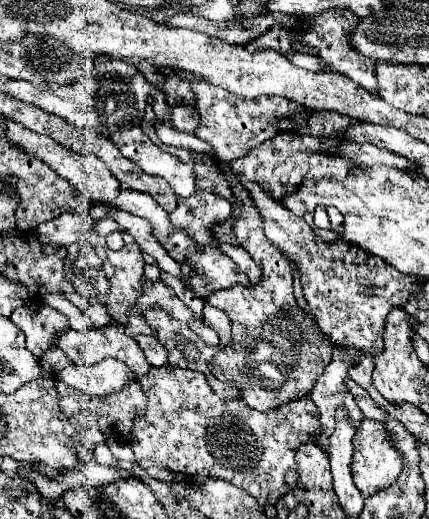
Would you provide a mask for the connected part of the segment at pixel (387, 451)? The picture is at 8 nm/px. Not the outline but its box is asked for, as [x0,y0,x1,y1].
[352,420,402,498]

